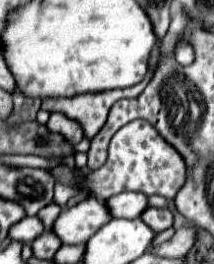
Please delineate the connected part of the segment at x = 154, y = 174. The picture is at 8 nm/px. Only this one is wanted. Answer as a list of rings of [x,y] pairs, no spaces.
[[[138,119],[124,125],[112,137],[108,154],[108,161],[98,171],[88,173],[88,187],[100,201],[106,201],[108,197],[122,191],[160,195],[172,201],[186,181],[186,163],[182,155],[166,139],[162,139],[160,133],[148,121]]]

